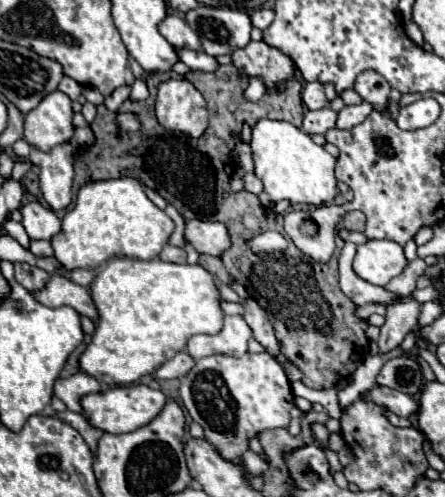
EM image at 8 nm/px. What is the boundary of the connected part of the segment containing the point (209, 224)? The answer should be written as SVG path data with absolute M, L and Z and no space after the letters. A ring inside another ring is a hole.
M202 219L186 221L184 237L198 253L204 253L204 255L218 257L222 251L230 247L226 227L216 221L202 221Z

